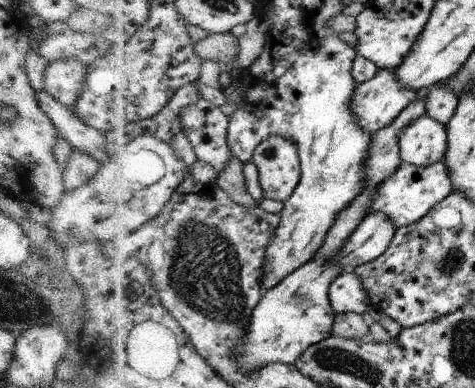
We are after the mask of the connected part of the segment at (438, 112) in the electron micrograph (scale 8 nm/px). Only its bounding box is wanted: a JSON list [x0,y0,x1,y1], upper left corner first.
[425,82,458,126]

